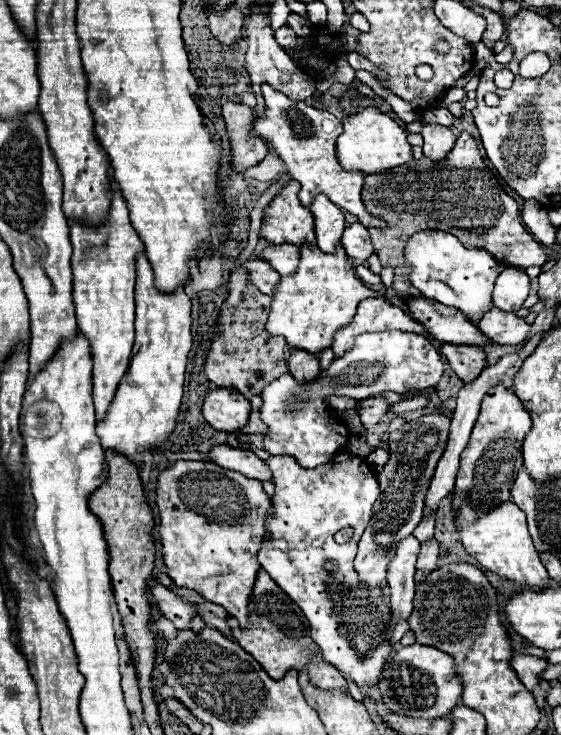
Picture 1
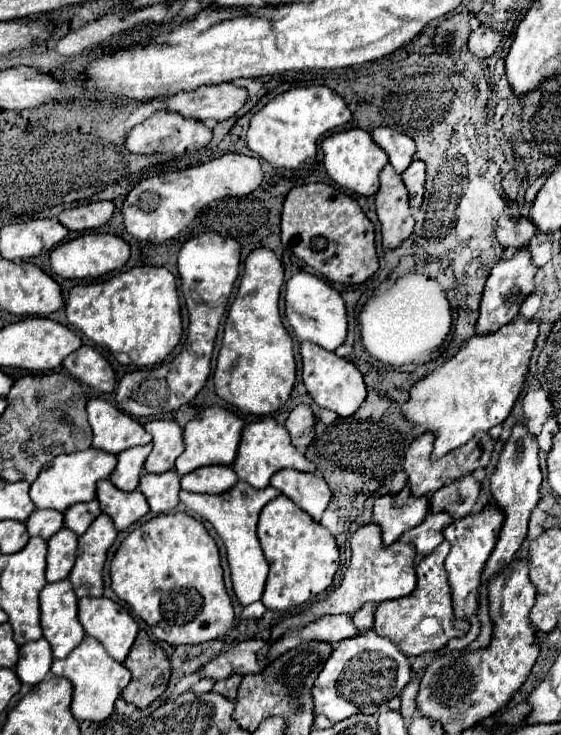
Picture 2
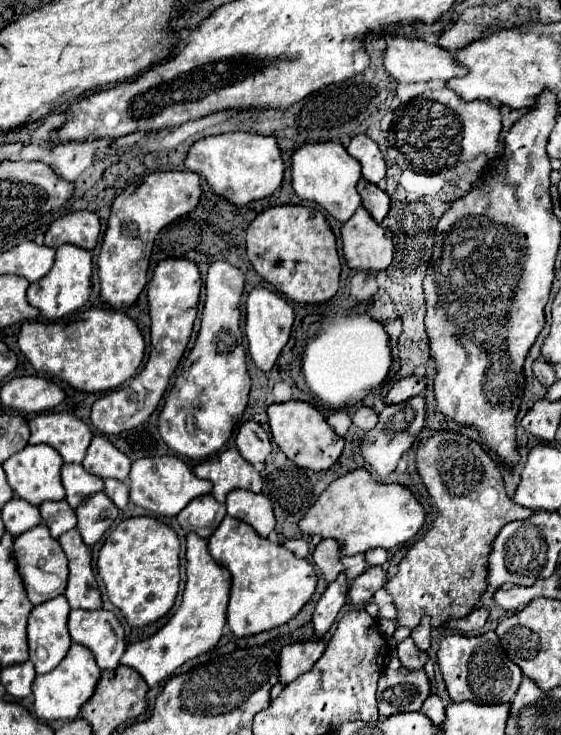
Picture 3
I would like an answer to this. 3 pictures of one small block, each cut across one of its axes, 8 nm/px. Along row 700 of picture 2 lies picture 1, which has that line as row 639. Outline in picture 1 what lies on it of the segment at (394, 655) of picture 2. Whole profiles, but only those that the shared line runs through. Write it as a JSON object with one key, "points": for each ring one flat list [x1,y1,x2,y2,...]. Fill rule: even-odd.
{"points":[[270,456,264,462,272,472,274,498,272,498,272,510,266,518,266,534,260,546,262,550,258,552,258,562,270,574,270,578,302,608,302,612,310,622,310,634,314,642,320,646,324,660,332,664,336,670,340,670,342,674,350,676,358,686,376,684,382,672,382,664,386,662,386,656,392,652,390,642,384,640,384,632,392,624,390,608,386,604,376,604,380,600,380,590,362,588,358,574,354,572,352,566,358,540,366,530,372,518,372,506,380,496,374,470,364,458,358,456,354,456,348,462,340,462,340,464,330,462,318,468,302,468,296,464,292,456],[344,526,354,528,354,538,348,544,338,544,334,542,334,534],[328,560,338,562,336,572,322,570,324,562]]}

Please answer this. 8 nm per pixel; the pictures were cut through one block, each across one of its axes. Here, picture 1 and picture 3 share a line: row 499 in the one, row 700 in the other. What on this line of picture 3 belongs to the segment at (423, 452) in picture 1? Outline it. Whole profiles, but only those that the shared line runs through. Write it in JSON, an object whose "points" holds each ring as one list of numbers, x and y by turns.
{"points":[[386,668,378,680,378,710,382,716,420,710,428,696,430,696,430,682,428,682,428,674,424,670,406,670,406,668,390,670,390,668]]}

